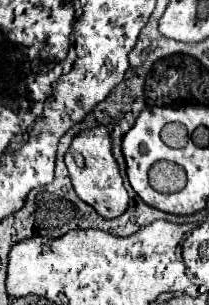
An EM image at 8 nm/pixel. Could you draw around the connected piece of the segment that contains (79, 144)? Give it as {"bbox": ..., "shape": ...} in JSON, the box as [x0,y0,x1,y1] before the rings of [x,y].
{"bbox":[65,126,129,218],"shape":[[[97,126],[75,136],[71,148],[65,154],[65,164],[73,182],[75,194],[84,202],[95,208],[95,212],[103,218],[117,218],[127,210],[129,204],[128,192],[123,186],[119,166],[111,154],[111,138],[107,128]]]}

